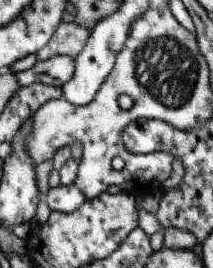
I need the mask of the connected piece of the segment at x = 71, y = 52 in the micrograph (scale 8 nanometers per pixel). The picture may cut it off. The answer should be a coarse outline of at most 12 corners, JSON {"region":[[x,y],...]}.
{"region":[[61,21],[51,40],[36,52],[39,61],[81,54],[89,33]]}

